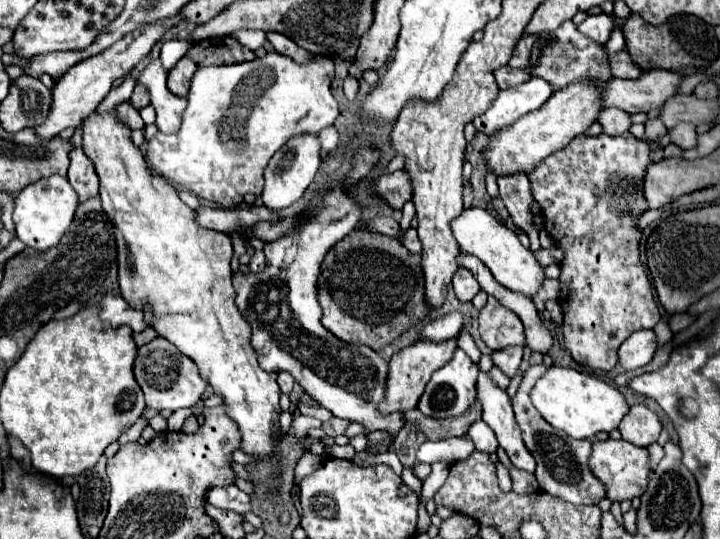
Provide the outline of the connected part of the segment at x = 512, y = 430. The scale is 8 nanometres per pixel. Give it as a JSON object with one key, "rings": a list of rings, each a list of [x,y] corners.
{"rings":[[[480,372],[478,376],[478,400],[482,402],[482,420],[494,430],[498,444],[506,450],[512,466],[534,472],[536,462],[528,448],[524,446],[520,428],[516,426],[514,412],[510,398],[504,390],[500,390],[496,384],[490,382],[486,372]]]}

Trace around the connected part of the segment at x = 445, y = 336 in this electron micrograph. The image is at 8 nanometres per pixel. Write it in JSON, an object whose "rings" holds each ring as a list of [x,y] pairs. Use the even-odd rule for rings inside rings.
{"rings":[[[452,312],[440,320],[426,324],[420,334],[420,340],[434,340],[434,342],[450,340],[460,334],[460,328],[462,328],[462,316],[458,312]]]}

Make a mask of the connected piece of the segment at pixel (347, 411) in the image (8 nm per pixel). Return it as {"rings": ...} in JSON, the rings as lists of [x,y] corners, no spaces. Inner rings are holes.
{"rings":[[[364,146],[360,148],[354,158],[352,158],[352,168],[346,174],[346,182],[336,184],[332,188],[324,188],[322,200],[318,206],[306,206],[304,212],[300,212],[300,218],[304,218],[300,224],[296,224],[294,230],[288,230],[282,238],[276,242],[268,242],[264,246],[266,254],[266,268],[260,274],[254,272],[234,272],[232,274],[232,284],[236,288],[236,306],[240,308],[242,316],[252,328],[252,348],[258,354],[258,364],[266,372],[288,372],[294,376],[294,380],[302,386],[302,390],[314,398],[320,406],[328,408],[334,416],[344,418],[348,422],[360,422],[366,430],[366,434],[382,430],[392,436],[400,432],[404,426],[404,414],[402,412],[390,412],[382,414],[378,410],[378,404],[384,400],[384,388],[386,388],[386,378],[388,378],[388,362],[382,360],[372,348],[368,346],[356,346],[356,344],[346,344],[338,340],[330,330],[322,326],[322,308],[318,304],[318,276],[320,276],[320,264],[328,250],[340,242],[346,234],[350,234],[362,214],[360,204],[352,196],[352,188],[366,180],[370,170],[378,164],[380,150]]]}

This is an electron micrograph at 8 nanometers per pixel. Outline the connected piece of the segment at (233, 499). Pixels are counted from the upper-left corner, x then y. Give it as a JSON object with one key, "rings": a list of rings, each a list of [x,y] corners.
{"rings":[[[238,486],[212,488],[208,492],[208,502],[222,510],[234,510],[238,514],[246,514],[250,510],[250,496],[242,492]]]}

